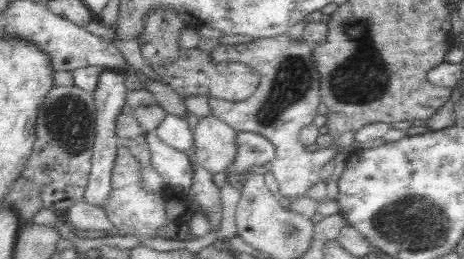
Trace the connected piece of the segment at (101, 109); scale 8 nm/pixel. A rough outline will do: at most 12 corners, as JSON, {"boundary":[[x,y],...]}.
{"boundary":[[103,69],[92,94],[94,139],[82,199],[108,203],[126,103],[123,72]]}

